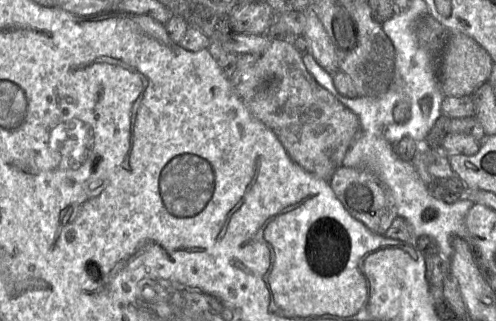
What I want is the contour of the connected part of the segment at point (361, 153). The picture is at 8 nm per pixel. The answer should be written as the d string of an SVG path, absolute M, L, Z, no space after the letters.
M369 132L359 134L346 153L343 165L367 169L385 185L393 196L398 216L405 218L412 226L413 237L407 240L408 243L416 244L418 237L422 235L431 236L437 242L439 254L450 259L454 237L461 237L469 241L465 219L474 203L469 199L446 203L435 198L419 177L412 162L399 158L392 144L384 138Z

